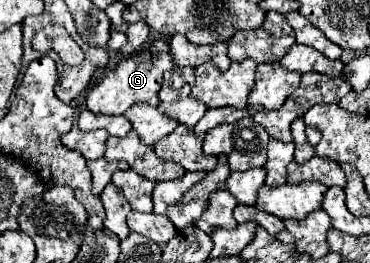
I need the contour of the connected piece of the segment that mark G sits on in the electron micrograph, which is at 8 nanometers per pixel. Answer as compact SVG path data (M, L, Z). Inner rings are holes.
M157 39L135 57L119 61L119 65L103 75L103 79L89 89L87 93L87 109L95 115L123 115L131 105L135 103L149 103L153 107L159 105L159 89L163 81L163 73L167 69L173 69L173 57L169 53L169 41Z

